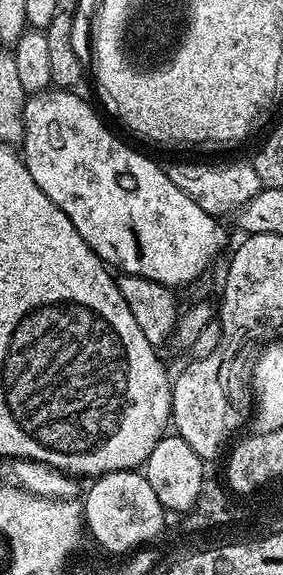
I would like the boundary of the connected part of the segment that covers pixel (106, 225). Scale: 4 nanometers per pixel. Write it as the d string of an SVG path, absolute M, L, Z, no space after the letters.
M49 88L43 90L41 94L31 95L25 101L22 157L30 176L34 176L34 184L38 184L38 188L42 188L42 192L46 192L46 196L50 196L50 200L54 200L54 204L58 204L58 208L62 208L62 212L66 212L66 216L70 216L70 220L74 224L74 228L78 228L82 240L86 240L86 244L90 244L92 251L104 263L111 264L113 267L121 266L119 269L123 273L142 276L146 280L154 280L158 284L173 288L179 288L179 286L186 285L187 282L194 281L195 278L202 277L207 272L208 265L219 256L220 249L224 246L224 230L216 223L219 221L202 208L198 208L198 204L194 204L194 200L190 200L190 196L186 196L186 192L182 192L182 188L178 188L174 184L174 180L170 180L168 171L163 165L160 167L154 159L147 158L146 155L139 154L136 150L131 150L124 142L119 142L104 127L103 120L96 115L97 107L95 105L92 107L90 103L88 98L80 98L68 88Z

